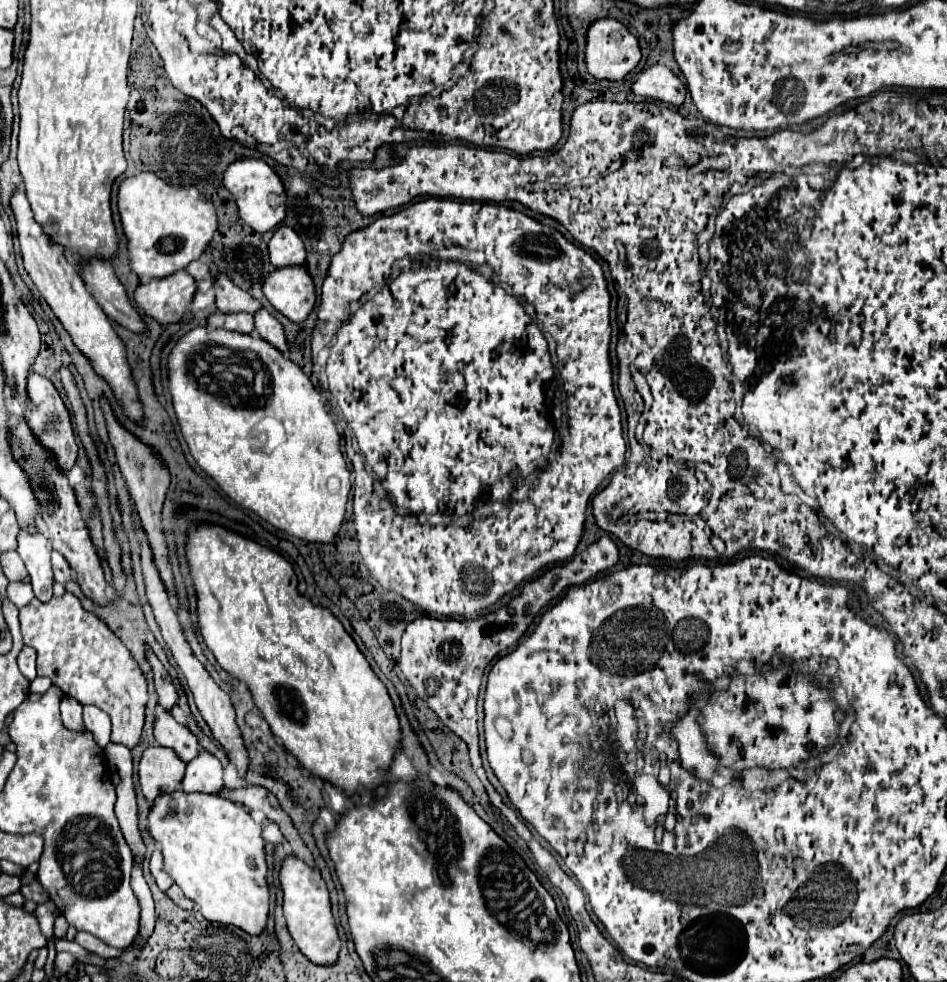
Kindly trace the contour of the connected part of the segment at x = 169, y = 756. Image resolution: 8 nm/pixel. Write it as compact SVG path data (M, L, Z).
M152 746L140 760L140 784L146 800L152 804L162 794L172 794L180 788L186 764L174 758L174 750Z

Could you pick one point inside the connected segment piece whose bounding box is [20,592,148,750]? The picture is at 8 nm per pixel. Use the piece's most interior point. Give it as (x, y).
(75, 649)

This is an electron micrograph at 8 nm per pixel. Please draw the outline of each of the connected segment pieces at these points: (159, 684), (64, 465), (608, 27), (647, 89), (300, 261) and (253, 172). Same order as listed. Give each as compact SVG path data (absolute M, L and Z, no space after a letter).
M148 650L146 656L148 656L148 662L152 664L152 670L154 670L154 684L156 684L156 692L160 698L160 706L170 712L178 702L178 690L174 688L170 674L162 666L162 662L152 654L152 650Z
M38 372L28 374L26 378L26 390L28 390L28 398L30 398L30 406L24 412L24 420L30 426L30 432L38 438L38 442L54 456L56 468L62 472L70 472L70 468L76 464L76 456L78 456L78 446L74 440L74 432L72 432L72 422L70 422L70 414L60 398L60 392L54 388L54 384L40 376Z
M604 18L590 26L588 44L586 44L586 66L592 76L606 78L606 80L622 80L628 72L632 72L638 66L640 58L642 58L642 52L636 36L630 34L628 28L622 26L618 20Z
M650 66L646 72L638 76L632 86L632 92L638 96L662 100L666 104L680 106L686 98L684 82L666 66Z
M280 226L270 244L270 262L274 268L284 268L284 266L304 266L306 262L306 250L304 244L300 240L300 236L288 228L288 226Z
M244 158L244 160L232 162L226 168L224 186L234 194L242 220L256 232L264 234L268 230L274 230L286 218L286 208L288 208L286 190L282 186L282 180L278 178L278 174L266 162L256 160L256 158Z

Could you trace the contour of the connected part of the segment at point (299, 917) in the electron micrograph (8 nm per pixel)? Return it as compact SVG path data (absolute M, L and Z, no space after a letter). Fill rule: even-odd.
M288 856L280 870L280 882L284 890L284 916L298 950L316 966L332 966L334 962L338 962L340 936L332 916L330 894L320 872L306 866L298 858Z

